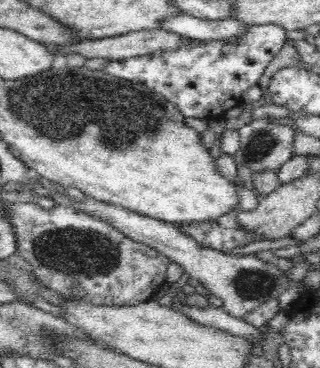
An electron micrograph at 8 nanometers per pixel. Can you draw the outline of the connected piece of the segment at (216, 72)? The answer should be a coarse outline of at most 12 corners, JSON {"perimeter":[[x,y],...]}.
{"perimeter":[[277,24],[238,42],[109,60],[101,70],[156,91],[186,118],[245,105],[288,41]]}

